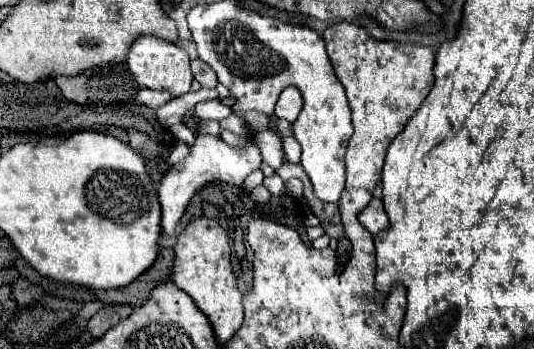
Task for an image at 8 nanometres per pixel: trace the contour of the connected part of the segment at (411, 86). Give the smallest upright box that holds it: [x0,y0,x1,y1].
[322,22,434,256]

